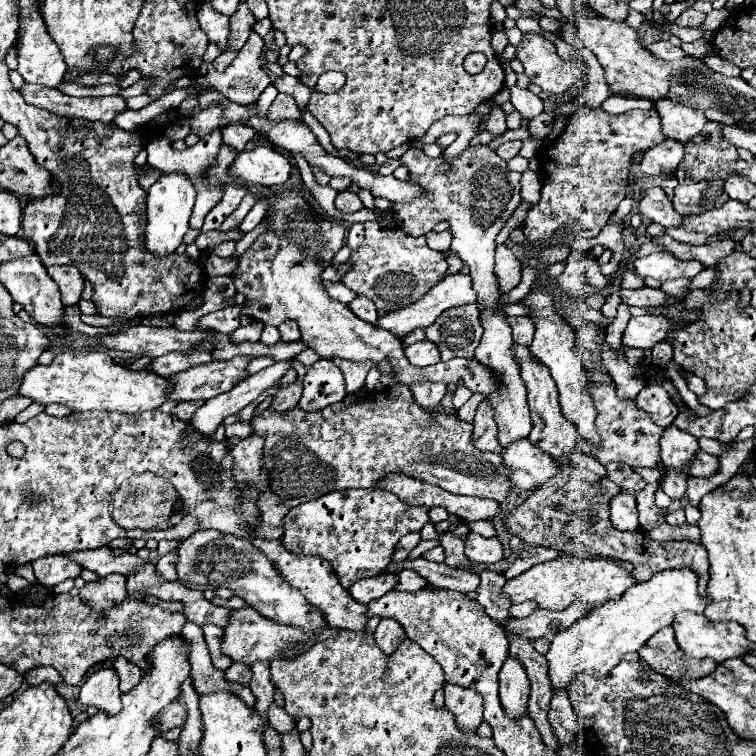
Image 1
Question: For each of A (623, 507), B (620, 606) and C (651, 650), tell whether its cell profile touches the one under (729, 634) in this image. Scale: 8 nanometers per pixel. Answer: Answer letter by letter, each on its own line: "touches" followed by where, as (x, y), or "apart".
A: apart
B: touches (685, 610)
C: touches (686, 653)

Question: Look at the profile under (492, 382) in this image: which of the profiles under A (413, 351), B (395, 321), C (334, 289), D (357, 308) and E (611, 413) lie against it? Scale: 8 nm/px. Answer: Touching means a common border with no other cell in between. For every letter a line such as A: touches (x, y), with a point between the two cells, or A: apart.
A: touches (416, 364)
B: touches (388, 331)
C: touches (330, 296)
D: touches (359, 317)
E: apart

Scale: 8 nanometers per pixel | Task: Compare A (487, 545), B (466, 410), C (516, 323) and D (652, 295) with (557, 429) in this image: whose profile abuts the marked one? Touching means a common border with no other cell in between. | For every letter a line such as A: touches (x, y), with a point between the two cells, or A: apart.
A: apart
B: apart
C: touches (521, 343)
D: apart

